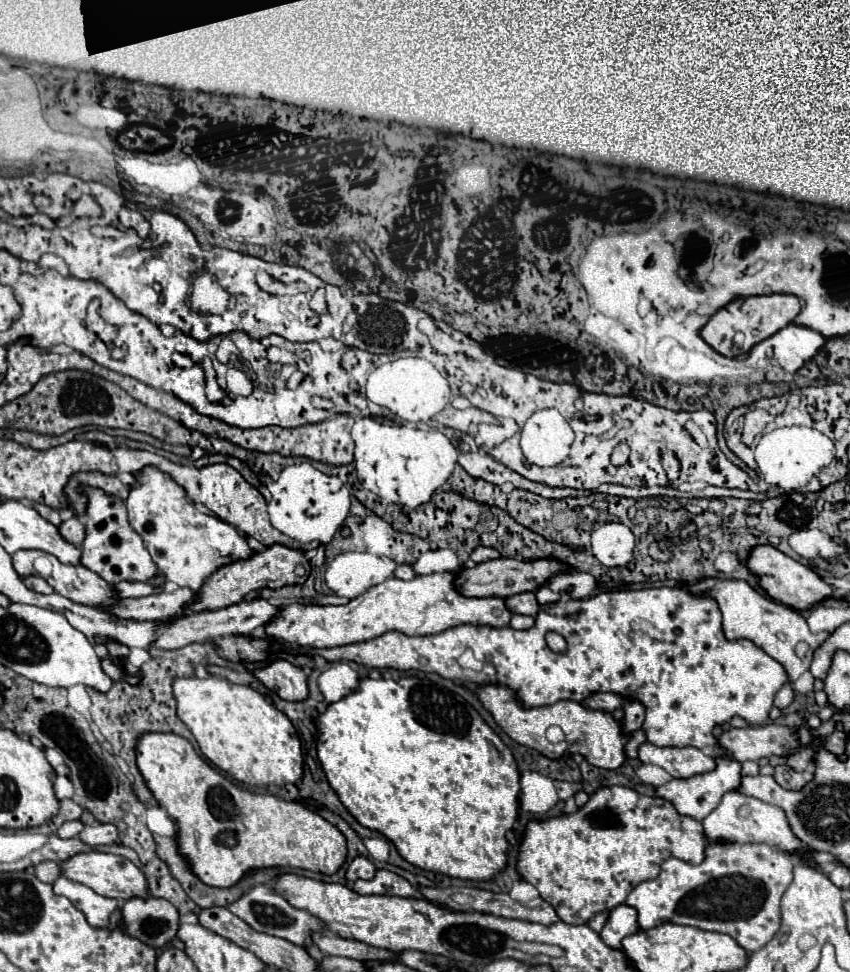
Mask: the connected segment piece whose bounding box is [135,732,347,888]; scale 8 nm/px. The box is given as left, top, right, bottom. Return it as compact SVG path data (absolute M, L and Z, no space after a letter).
M171 732L141 734L135 746L135 760L153 798L167 810L169 818L177 822L177 852L189 862L191 872L207 886L231 888L245 874L259 868L301 868L329 876L345 862L345 836L335 826L299 802L287 802L271 794L253 794L229 782L197 756L191 742L183 736Z

